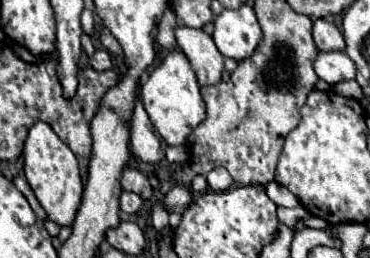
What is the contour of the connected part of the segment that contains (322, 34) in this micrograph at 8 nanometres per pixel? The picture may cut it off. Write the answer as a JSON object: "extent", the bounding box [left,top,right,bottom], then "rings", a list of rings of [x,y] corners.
{"extent":[314,20,344,52],"rings":[[[314,20],[314,44],[320,52],[344,50],[344,38],[332,20]]]}

